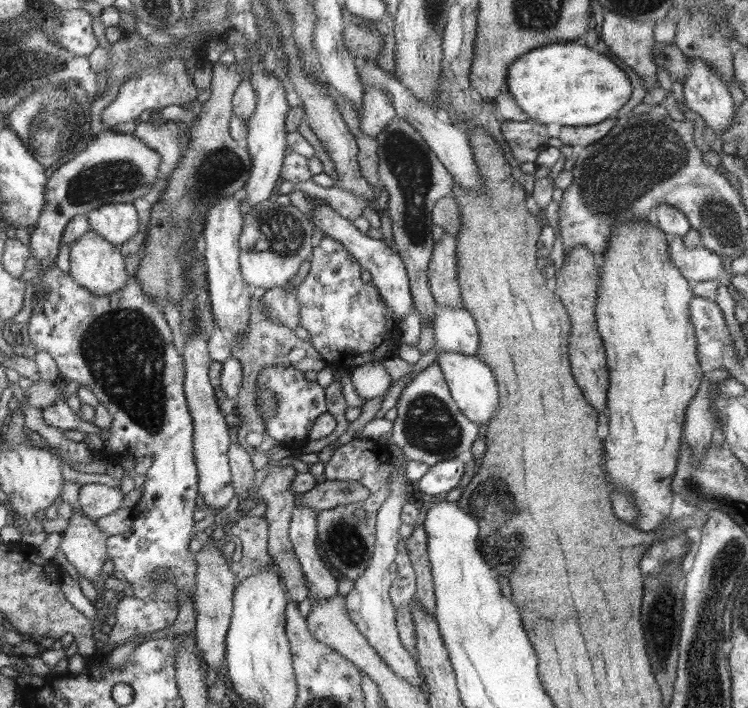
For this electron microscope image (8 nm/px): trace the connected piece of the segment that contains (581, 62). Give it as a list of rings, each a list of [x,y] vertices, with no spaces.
[[[568,42],[550,44],[522,54],[509,68],[508,91],[518,106],[528,114],[532,122],[540,124],[561,124],[561,126],[592,126],[616,116],[622,104],[628,102],[632,94],[630,78],[606,56],[592,52],[588,46]]]

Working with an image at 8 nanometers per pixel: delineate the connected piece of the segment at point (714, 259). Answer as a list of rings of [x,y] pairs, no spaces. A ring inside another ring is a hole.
[[[666,234],[669,252],[673,262],[680,268],[682,274],[691,282],[717,281],[727,277],[723,265],[723,257],[714,254],[706,247],[686,248],[683,237]]]

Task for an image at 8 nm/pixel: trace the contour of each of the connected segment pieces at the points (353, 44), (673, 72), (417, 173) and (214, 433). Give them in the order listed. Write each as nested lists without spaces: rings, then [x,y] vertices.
[[[349,24],[342,31],[343,45],[355,59],[373,60],[382,48],[382,37],[374,25],[362,27],[362,24]]]
[[[654,39],[651,55],[657,67],[664,68],[672,82],[686,83],[688,79],[688,57],[674,44]]]
[[[394,117],[387,128],[376,136],[379,142],[378,172],[389,194],[388,211],[392,219],[394,250],[404,261],[414,307],[420,314],[422,326],[432,324],[439,308],[428,286],[428,263],[435,245],[432,227],[432,207],[442,196],[453,192],[455,180],[448,169],[424,140],[424,137],[406,120]]]
[[[194,334],[188,338],[183,348],[185,359],[186,378],[185,391],[190,415],[193,418],[193,450],[196,453],[198,470],[200,471],[200,491],[204,502],[204,508],[211,506],[219,511],[234,498],[232,467],[229,463],[230,432],[224,414],[220,411],[215,399],[216,387],[209,381],[209,368],[213,362],[210,359],[207,348],[207,338],[204,334]]]

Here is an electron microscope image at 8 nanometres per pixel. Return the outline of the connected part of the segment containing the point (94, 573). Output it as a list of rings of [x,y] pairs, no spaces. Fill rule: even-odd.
[[[78,510],[73,511],[69,525],[62,532],[60,550],[68,562],[86,580],[100,580],[102,566],[106,564],[106,534],[97,523]]]

